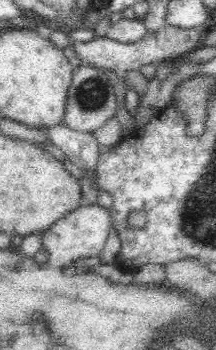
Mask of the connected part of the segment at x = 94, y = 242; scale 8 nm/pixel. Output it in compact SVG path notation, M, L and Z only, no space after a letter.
M98 204L79 207L66 215L63 215L56 223L53 223L41 237L43 249L48 252L48 264L54 266L70 265L76 259L90 258L100 255L108 234L113 225L113 219L108 209Z

